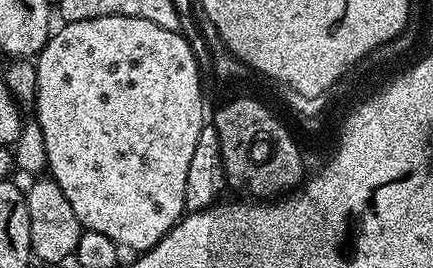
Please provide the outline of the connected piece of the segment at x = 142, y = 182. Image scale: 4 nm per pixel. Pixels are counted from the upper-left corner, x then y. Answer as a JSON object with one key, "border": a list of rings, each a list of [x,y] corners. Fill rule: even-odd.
{"border":[[[100,16],[92,20],[67,22],[59,25],[46,39],[45,46],[36,56],[38,68],[38,95],[34,97],[33,109],[38,109],[36,120],[40,124],[40,132],[44,132],[44,152],[49,177],[60,184],[60,192],[64,192],[68,204],[76,212],[76,220],[80,220],[83,231],[91,230],[115,242],[119,248],[141,252],[150,250],[181,220],[187,213],[184,200],[184,184],[188,180],[188,168],[192,161],[192,151],[196,149],[196,139],[204,125],[202,119],[202,74],[198,71],[198,58],[190,47],[188,39],[178,30],[160,28],[160,24],[152,24],[152,20],[140,20],[136,16]]]}

